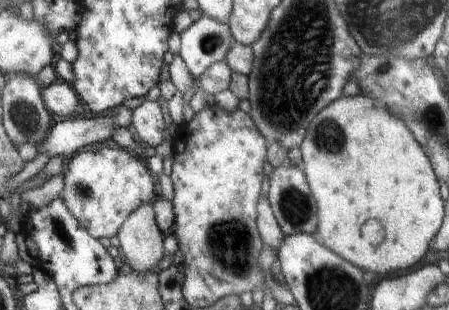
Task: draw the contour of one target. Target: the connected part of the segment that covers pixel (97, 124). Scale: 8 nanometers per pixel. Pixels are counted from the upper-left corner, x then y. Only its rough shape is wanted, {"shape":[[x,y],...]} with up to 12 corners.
{"shape":[[124,104],[95,118],[53,122],[38,154],[69,160],[83,149],[131,130]]}

